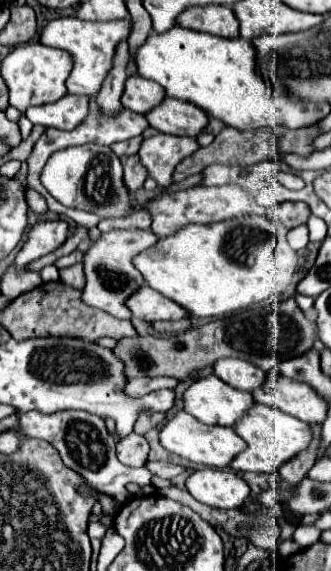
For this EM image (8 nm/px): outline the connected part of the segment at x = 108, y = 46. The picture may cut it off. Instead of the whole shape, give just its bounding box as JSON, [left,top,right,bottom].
[40,16,132,96]

